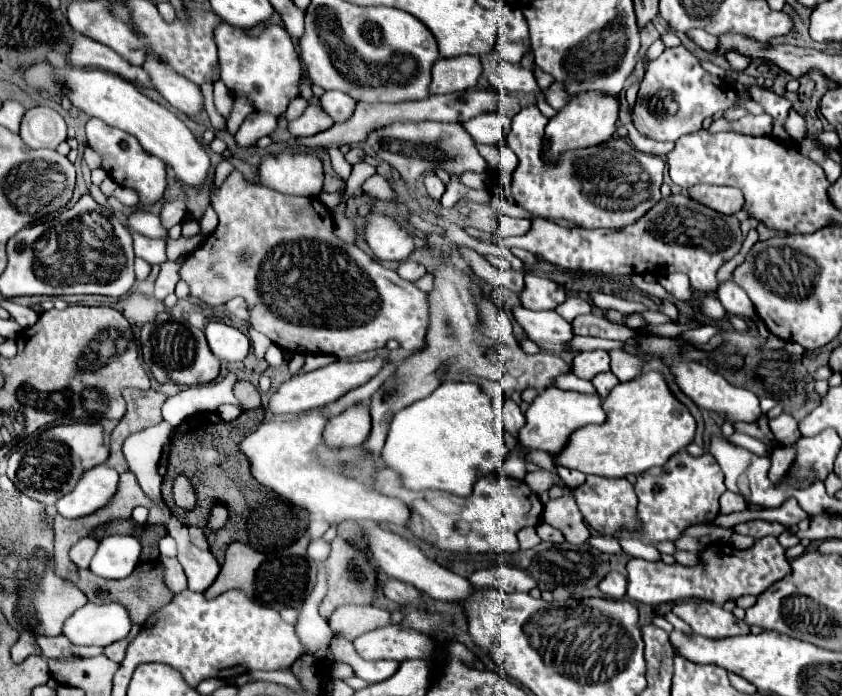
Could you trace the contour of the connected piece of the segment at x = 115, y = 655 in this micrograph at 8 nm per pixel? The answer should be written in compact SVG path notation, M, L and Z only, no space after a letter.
M133 626L133 630L131 630L131 634L125 638L125 640L119 640L119 642L115 642L115 644L111 644L111 646L107 646L105 648L105 654L111 658L111 660L115 660L115 662L121 662L123 660L123 656L125 656L125 650L127 650L127 644L139 634L139 628L141 626Z

